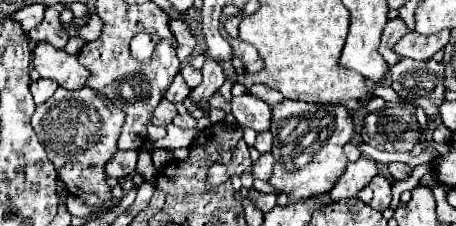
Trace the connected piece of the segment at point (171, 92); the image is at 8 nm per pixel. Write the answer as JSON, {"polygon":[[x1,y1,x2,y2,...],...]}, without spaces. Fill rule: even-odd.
{"polygon":[[177,75,175,81,173,81,173,85,165,91,165,99,169,99,171,103,181,103,189,93,191,93,191,89,185,85,183,77]]}

